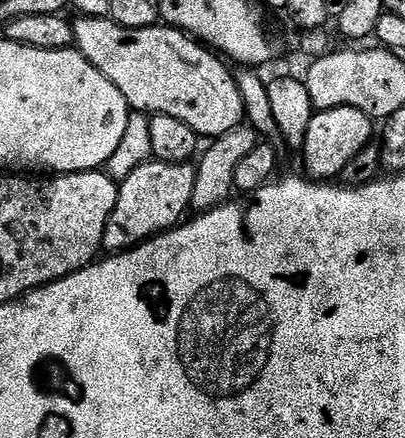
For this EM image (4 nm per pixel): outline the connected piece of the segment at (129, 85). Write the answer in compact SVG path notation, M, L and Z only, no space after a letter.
M79 16L77 20L73 22L72 28L78 52L84 55L84 59L88 59L88 63L92 63L92 67L96 67L96 71L103 73L114 84L116 91L124 95L131 110L147 115L172 115L174 119L180 119L180 123L188 123L188 127L192 127L192 131L196 131L202 139L219 137L243 124L242 96L235 74L230 74L231 66L217 52L211 51L190 34L172 29L165 23L129 29L120 27L109 17Z

